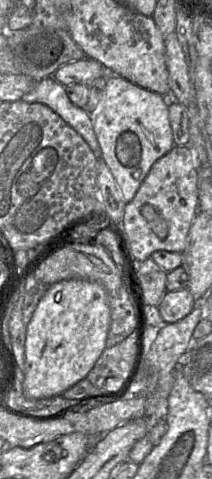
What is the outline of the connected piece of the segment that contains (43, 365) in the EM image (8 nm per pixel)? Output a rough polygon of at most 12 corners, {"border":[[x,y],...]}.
{"border":[[54,283],[27,325],[22,389],[61,394],[104,351],[108,294]]}

